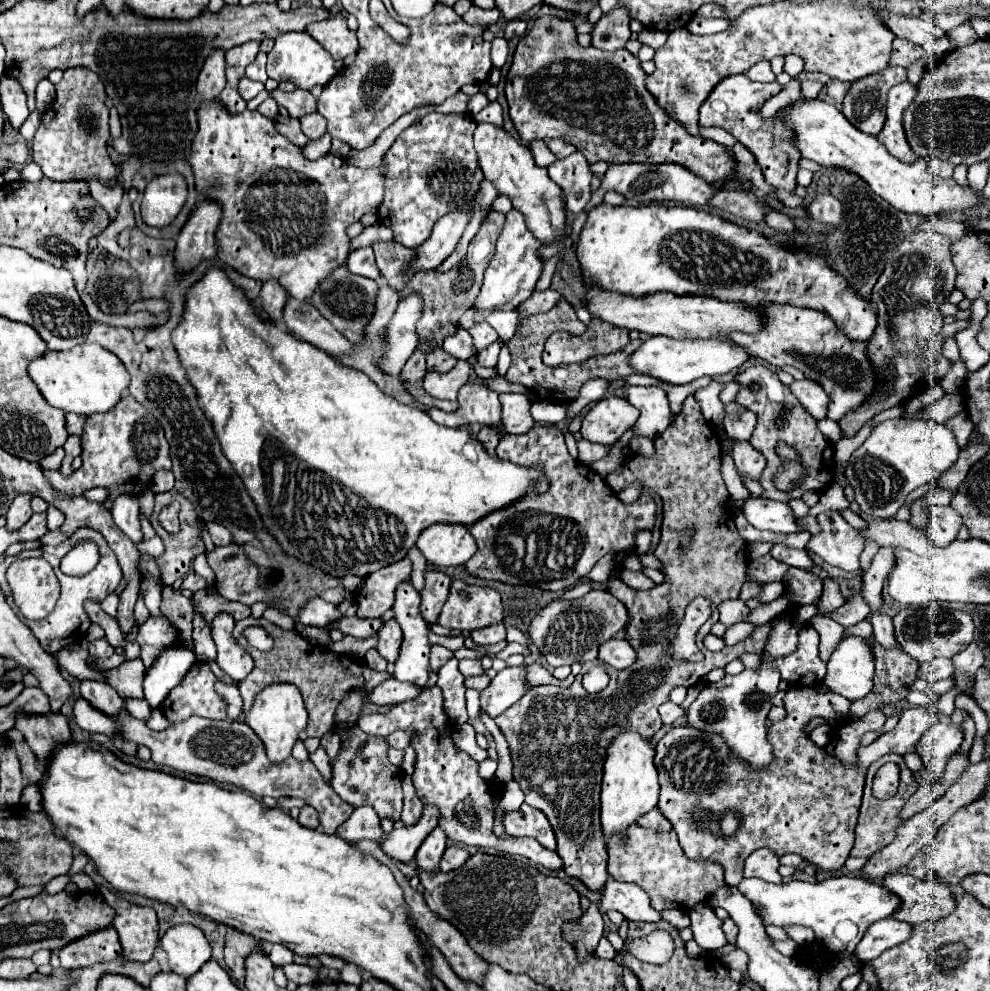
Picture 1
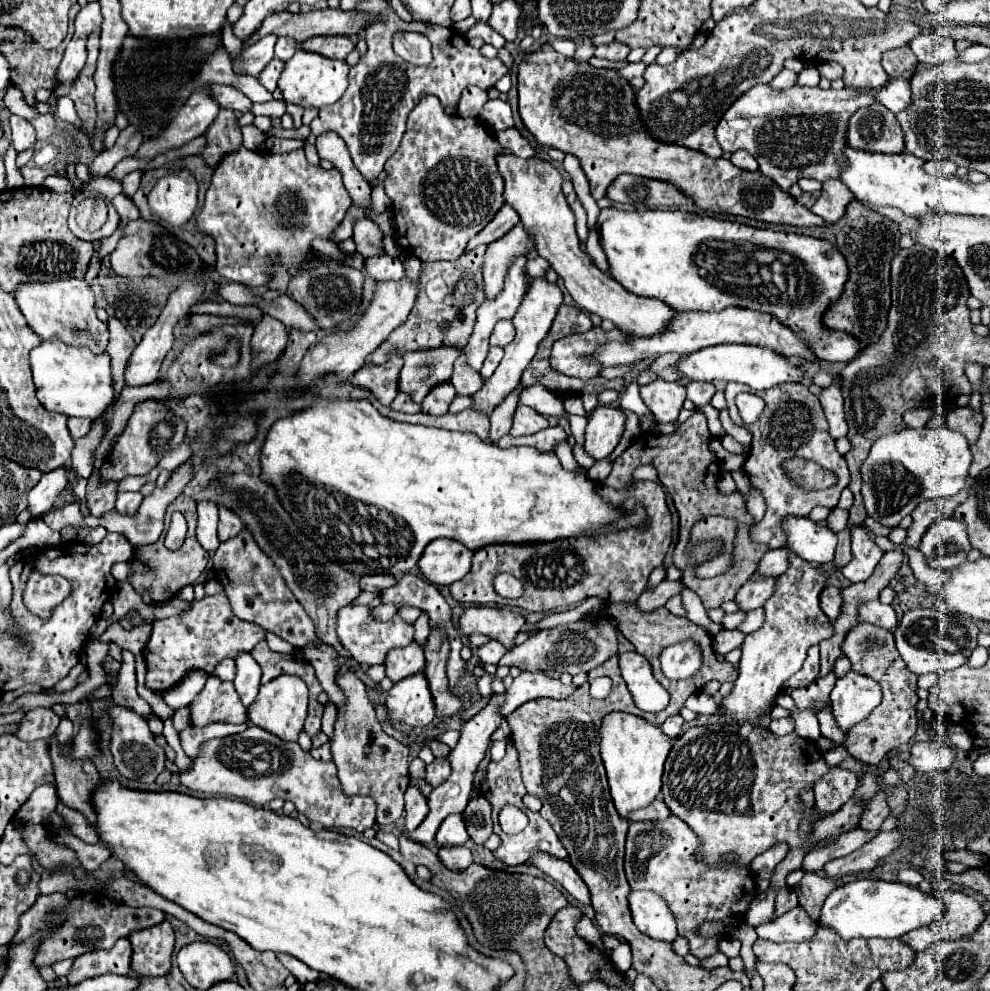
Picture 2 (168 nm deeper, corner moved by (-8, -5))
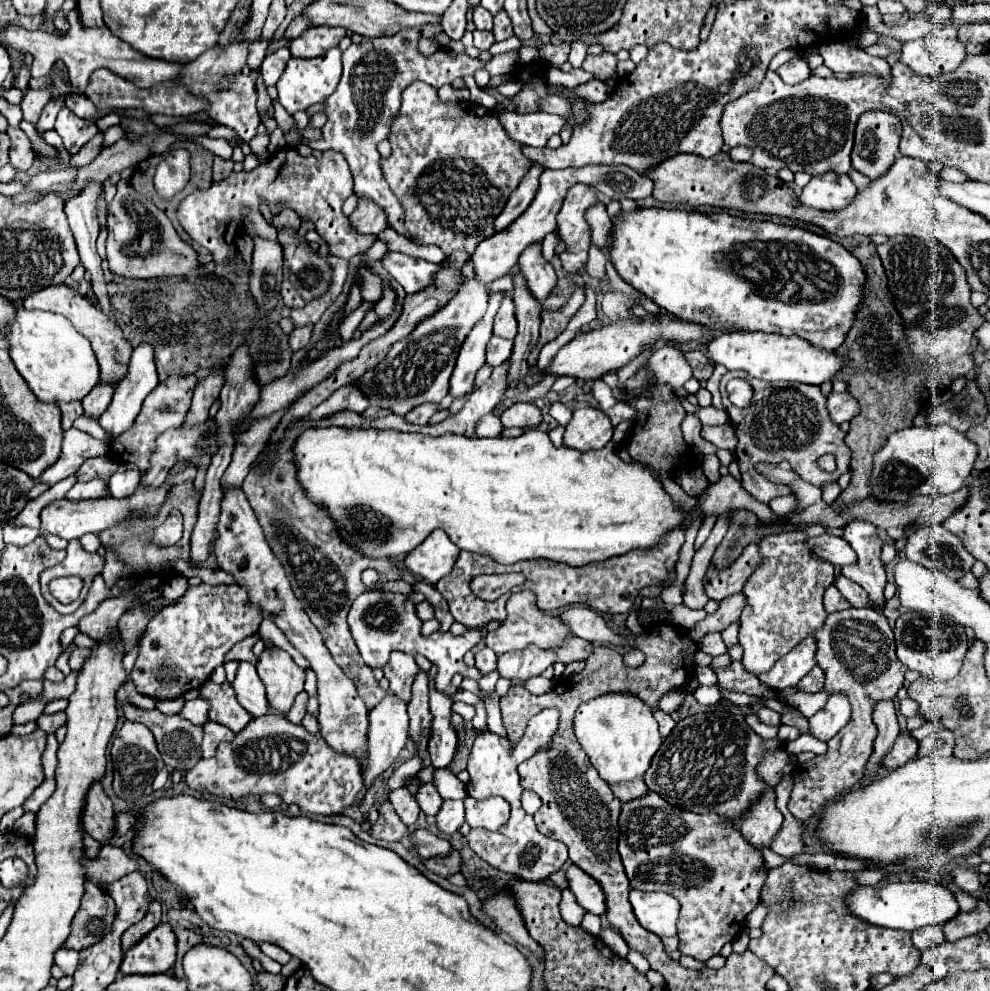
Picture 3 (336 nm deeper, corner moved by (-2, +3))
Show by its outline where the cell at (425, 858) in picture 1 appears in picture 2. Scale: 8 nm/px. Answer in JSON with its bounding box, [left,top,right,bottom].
[436,815,468,847]

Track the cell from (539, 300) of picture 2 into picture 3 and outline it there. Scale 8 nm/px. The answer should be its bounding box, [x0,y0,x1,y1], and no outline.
[518,241,556,303]

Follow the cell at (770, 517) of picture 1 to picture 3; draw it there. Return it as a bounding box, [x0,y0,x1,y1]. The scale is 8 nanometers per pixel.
[808,533,856,567]

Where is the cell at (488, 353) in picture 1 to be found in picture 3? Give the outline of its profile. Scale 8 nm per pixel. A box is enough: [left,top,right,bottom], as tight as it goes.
[486,337,514,367]

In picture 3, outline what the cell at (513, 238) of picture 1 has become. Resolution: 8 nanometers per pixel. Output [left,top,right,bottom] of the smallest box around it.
[448,293,504,399]

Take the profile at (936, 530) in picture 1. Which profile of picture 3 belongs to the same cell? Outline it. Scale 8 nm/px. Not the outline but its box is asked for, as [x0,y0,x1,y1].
[906,525,974,581]

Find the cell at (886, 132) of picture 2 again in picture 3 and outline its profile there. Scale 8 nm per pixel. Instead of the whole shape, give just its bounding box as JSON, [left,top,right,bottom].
[852,111,900,179]

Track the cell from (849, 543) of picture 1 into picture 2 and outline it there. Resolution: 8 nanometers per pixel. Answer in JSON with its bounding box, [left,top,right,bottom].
[842,527,884,583]

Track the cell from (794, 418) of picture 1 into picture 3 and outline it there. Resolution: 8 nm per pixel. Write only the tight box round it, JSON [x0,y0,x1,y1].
[720,371,850,503]

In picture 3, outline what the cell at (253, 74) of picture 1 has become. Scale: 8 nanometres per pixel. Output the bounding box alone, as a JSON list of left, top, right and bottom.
[260,47,290,85]

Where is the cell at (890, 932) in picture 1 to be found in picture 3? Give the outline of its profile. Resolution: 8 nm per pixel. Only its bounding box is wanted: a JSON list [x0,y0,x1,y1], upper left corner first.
[912,925,944,951]

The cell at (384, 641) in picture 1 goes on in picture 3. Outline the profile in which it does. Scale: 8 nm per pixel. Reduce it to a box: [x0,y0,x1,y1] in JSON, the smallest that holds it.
[384,651,420,703]

